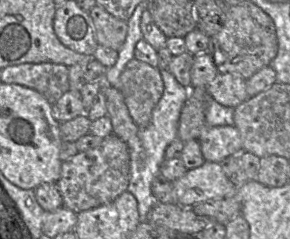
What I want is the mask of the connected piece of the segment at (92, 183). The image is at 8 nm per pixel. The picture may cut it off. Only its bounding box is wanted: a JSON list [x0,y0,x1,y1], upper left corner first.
[55,134,130,213]

